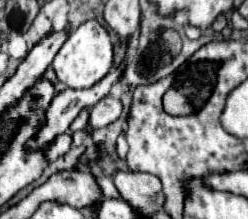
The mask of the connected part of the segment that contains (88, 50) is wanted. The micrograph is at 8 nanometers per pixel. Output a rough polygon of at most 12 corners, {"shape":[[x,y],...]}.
{"shape":[[95,19],[71,31],[53,61],[57,81],[93,87],[113,67]]}

